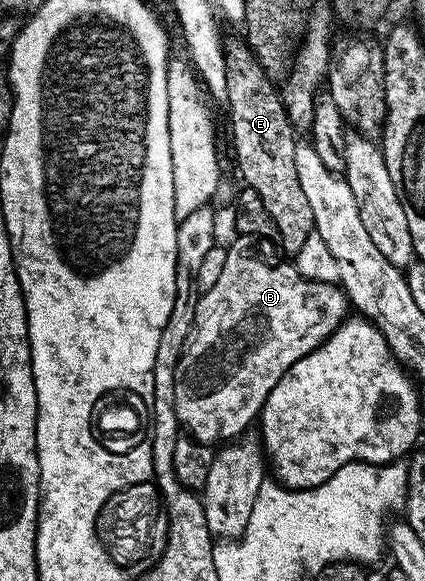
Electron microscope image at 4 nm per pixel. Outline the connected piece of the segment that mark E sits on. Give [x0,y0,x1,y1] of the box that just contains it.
[225,39,315,255]

